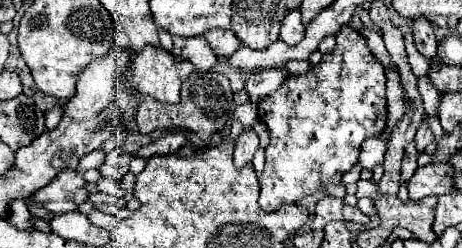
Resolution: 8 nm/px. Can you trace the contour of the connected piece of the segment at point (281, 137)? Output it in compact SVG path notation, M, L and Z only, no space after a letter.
M349 24L337 34L337 46L325 54L317 66L311 66L301 76L289 76L273 94L259 104L259 120L267 124L271 142L265 150L265 170L259 176L261 194L259 206L265 212L275 212L283 204L301 202L303 196L317 192L321 186L337 186L343 172L357 164L359 148L365 138L383 134L385 128L385 68L371 54L367 40Z

